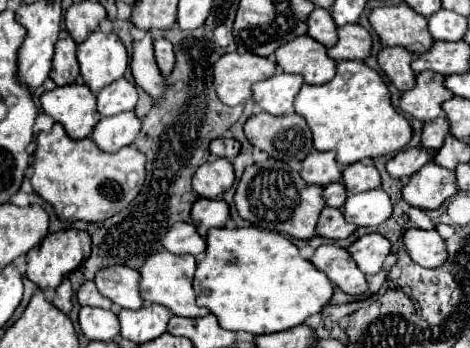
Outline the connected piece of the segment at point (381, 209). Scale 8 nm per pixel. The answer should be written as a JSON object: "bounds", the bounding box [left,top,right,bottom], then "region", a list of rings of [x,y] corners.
{"bounds":[342,189,392,227],"region":[[[382,189],[350,195],[342,207],[348,223],[358,227],[378,227],[392,217],[392,201]]]}

